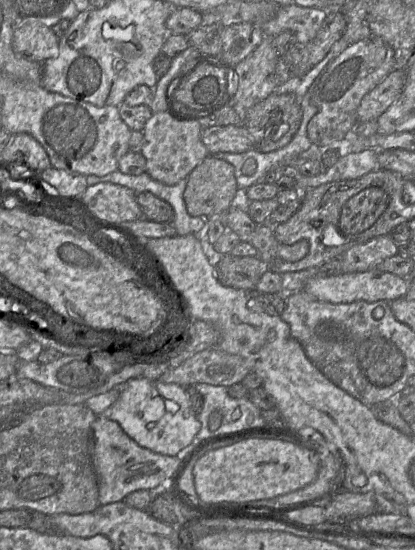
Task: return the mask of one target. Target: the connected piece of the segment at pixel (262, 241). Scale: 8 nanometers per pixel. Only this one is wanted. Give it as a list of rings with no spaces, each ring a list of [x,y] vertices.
[[[257,224],[251,244],[258,250],[258,256],[266,263],[276,260],[296,262],[304,258],[309,252],[309,242],[301,240],[292,245],[284,245],[277,241],[274,226]]]

